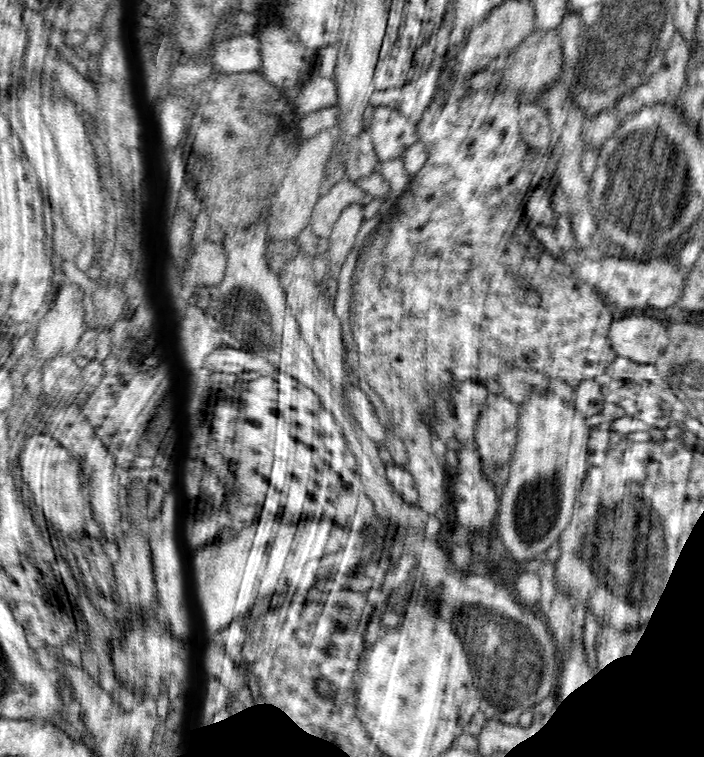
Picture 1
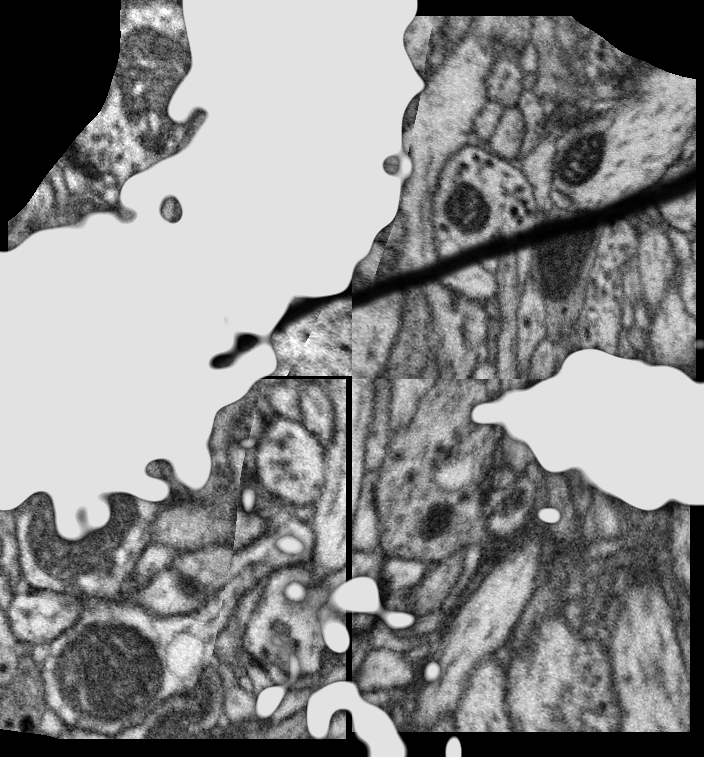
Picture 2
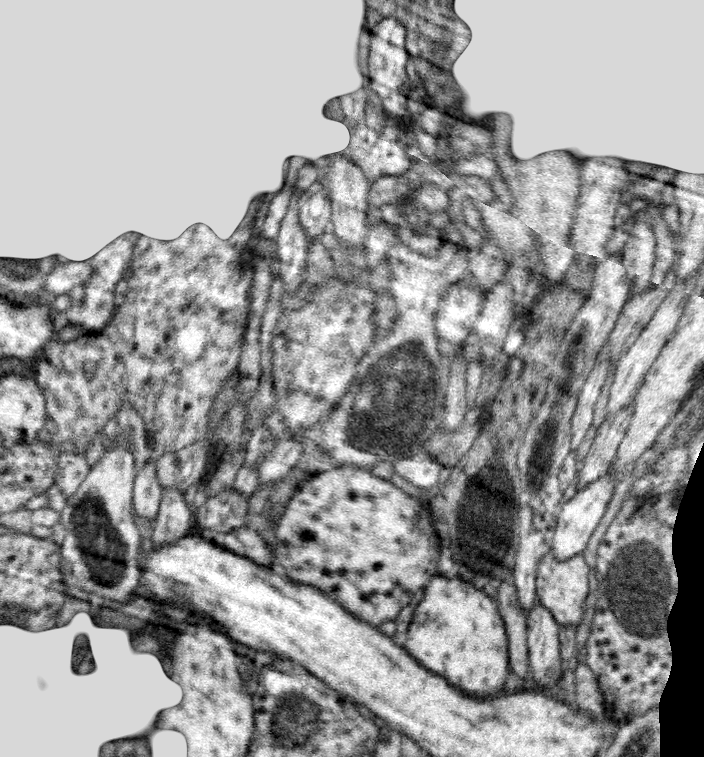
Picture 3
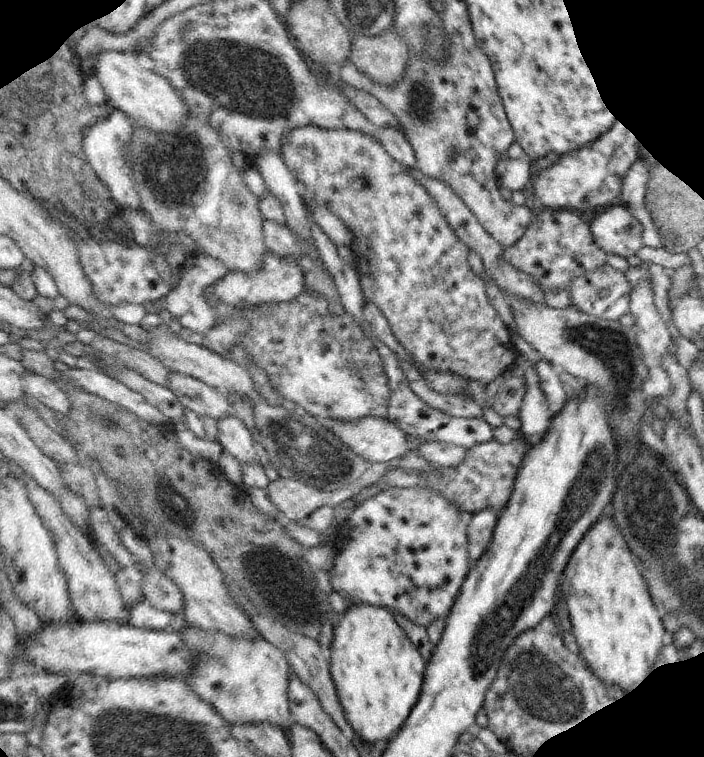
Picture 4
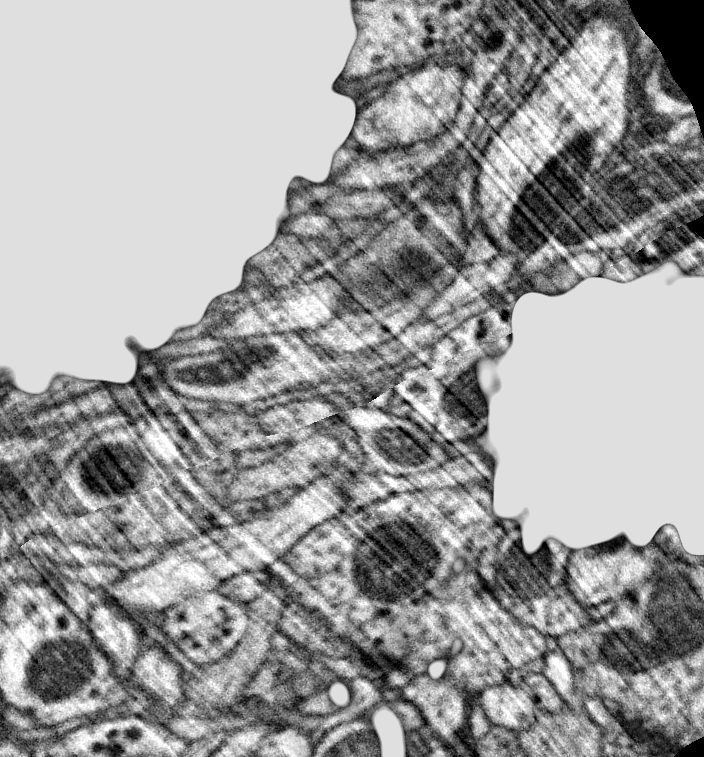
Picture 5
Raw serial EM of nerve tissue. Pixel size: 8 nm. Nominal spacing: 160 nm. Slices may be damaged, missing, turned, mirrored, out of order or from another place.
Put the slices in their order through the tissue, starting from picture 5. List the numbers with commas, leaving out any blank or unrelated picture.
5, 2, 1, 3, 4

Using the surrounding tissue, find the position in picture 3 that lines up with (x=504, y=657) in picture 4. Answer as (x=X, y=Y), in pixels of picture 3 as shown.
(x=315, y=668)

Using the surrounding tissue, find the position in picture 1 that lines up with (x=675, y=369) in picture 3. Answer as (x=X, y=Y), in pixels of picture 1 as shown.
(x=26, y=285)

